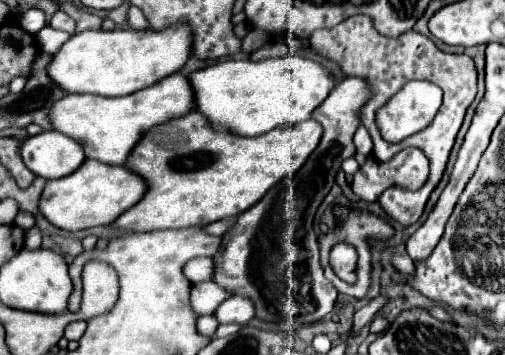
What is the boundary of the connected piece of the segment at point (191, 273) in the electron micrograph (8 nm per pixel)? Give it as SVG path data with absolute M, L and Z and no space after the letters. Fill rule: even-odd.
M196 257L196 259L188 261L184 267L184 275L192 283L210 281L212 279L212 259L210 257Z

